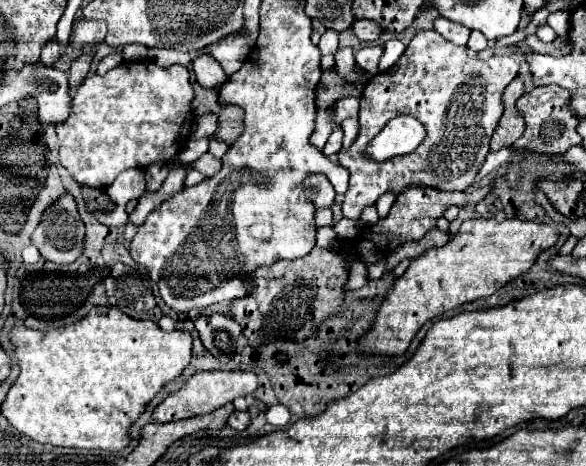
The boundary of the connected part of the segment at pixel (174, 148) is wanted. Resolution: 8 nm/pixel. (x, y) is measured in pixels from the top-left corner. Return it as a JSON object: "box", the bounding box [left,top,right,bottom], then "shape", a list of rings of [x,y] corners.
{"box":[56,61,194,189],"shape":[[[140,61],[140,63],[120,63],[118,67],[110,69],[106,75],[92,75],[88,77],[76,91],[76,95],[72,97],[72,113],[68,115],[68,119],[62,125],[56,125],[56,133],[58,133],[58,141],[60,141],[60,163],[68,169],[68,173],[86,187],[94,187],[94,189],[106,189],[108,185],[112,185],[112,181],[118,177],[118,173],[122,173],[124,169],[144,169],[146,165],[154,163],[154,161],[172,161],[176,159],[176,155],[184,149],[184,143],[190,139],[190,129],[194,123],[194,113],[192,113],[192,101],[194,97],[194,89],[190,83],[190,71],[182,65],[170,65],[170,67],[160,67],[154,61]]]}

